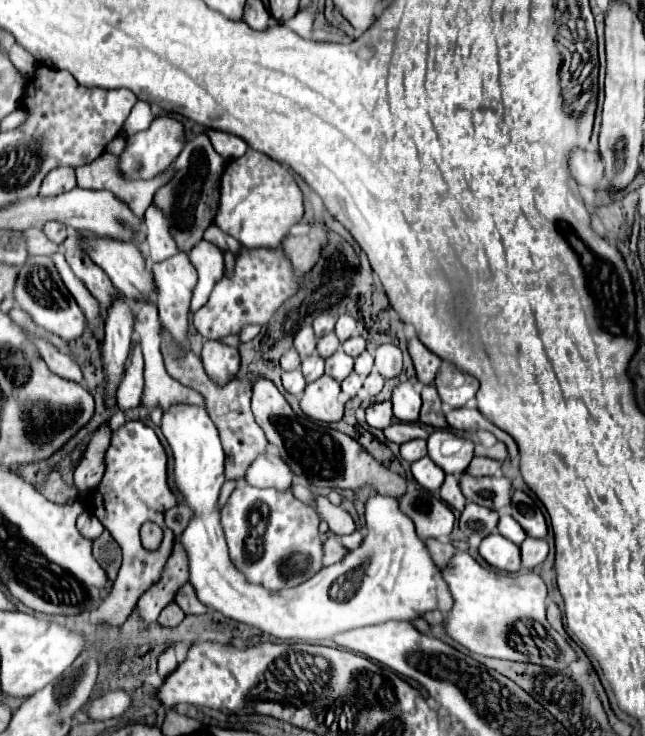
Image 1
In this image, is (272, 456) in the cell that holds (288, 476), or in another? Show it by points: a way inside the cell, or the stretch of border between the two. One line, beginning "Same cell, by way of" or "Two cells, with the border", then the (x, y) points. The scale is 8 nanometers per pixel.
Same cell, by way of (280, 468)

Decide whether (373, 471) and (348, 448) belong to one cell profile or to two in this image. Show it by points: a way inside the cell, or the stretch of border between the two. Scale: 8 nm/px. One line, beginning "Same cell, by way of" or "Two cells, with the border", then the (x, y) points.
Same cell, by way of (368, 471)

